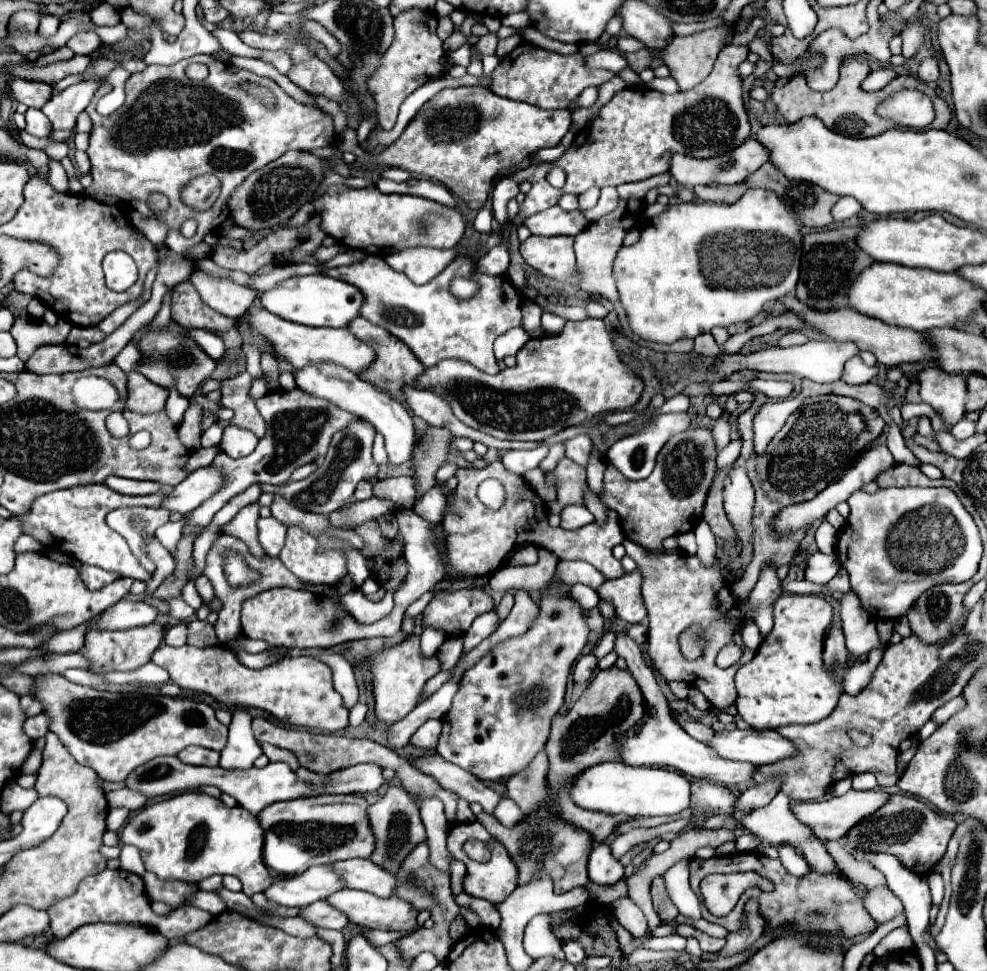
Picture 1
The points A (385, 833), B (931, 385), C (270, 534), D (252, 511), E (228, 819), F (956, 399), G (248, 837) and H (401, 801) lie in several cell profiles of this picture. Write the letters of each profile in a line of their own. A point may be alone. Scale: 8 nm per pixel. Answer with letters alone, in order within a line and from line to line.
A H
B F
C
D
E G

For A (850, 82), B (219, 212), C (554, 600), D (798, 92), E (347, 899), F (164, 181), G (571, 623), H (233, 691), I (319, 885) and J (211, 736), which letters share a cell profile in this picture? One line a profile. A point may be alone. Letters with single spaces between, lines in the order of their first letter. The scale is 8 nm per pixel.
A D
B F
C G
E
H
I
J

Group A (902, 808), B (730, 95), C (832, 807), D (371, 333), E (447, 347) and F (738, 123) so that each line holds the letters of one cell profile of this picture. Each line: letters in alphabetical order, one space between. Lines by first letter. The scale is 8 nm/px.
A
B F
C
D
E

